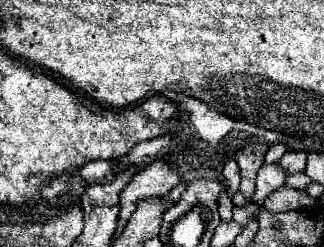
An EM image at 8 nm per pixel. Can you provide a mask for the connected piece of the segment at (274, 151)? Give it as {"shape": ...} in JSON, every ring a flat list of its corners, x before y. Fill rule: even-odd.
{"shape":[[273,144,273,146,269,146,269,150,267,150,267,154,265,154,265,162,267,164,275,164,275,162,279,162,281,160,281,156,287,152,287,146,285,144]]}

